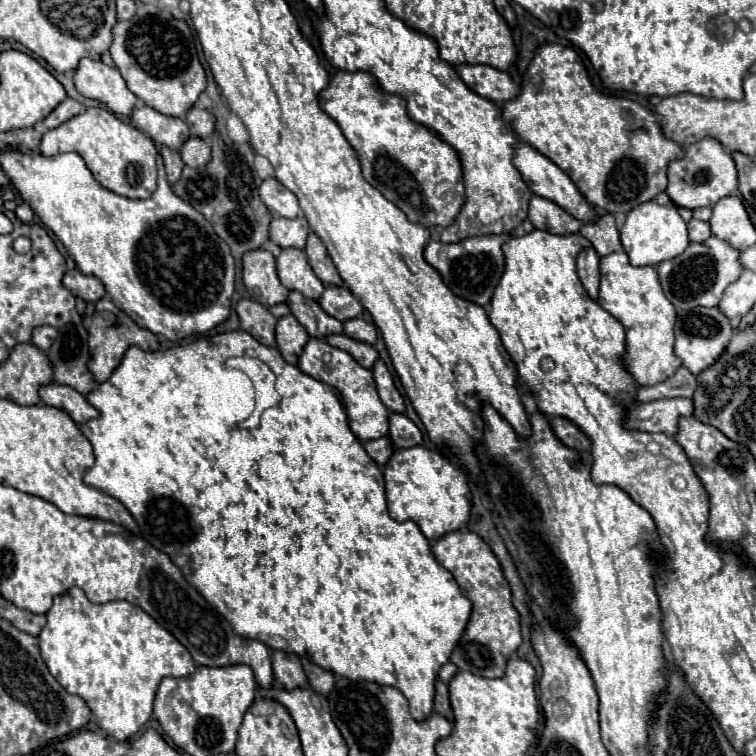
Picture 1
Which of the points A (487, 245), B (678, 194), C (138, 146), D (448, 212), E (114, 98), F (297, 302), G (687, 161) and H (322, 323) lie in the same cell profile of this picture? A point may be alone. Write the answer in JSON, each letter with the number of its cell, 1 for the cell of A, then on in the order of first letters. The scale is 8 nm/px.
{"A":1,"B":2,"C":3,"D":4,"E":5,"F":6,"G":2,"H":6}

